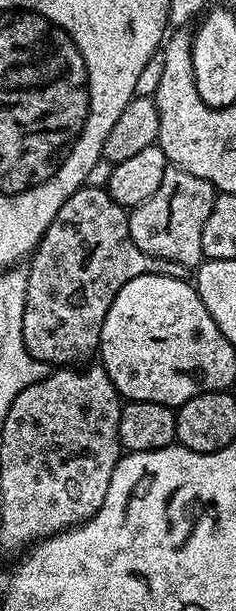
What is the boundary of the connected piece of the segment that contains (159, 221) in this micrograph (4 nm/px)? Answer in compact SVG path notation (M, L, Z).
M167 166L156 193L129 212L130 240L152 257L176 261L187 269L197 268L204 259L200 236L208 213L212 213L215 194L215 187L208 181L179 167Z

